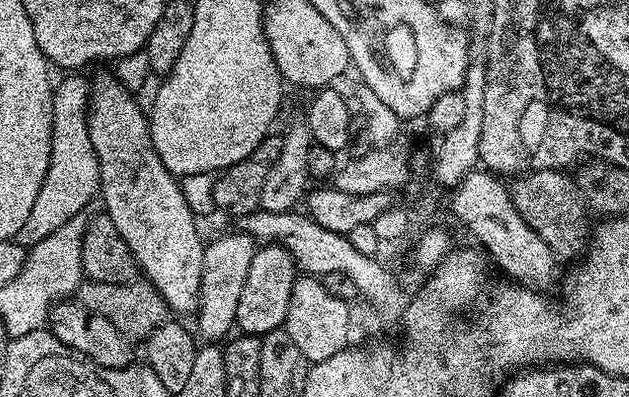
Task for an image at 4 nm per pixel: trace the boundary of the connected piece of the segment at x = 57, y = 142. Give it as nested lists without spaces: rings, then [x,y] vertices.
[[[64,75],[65,78],[57,80],[53,87],[51,160],[27,223],[17,233],[16,241],[24,246],[32,246],[63,226],[75,214],[86,209],[100,191],[98,157],[95,156],[88,128],[91,84],[87,78],[85,80],[81,76],[83,75]]]

